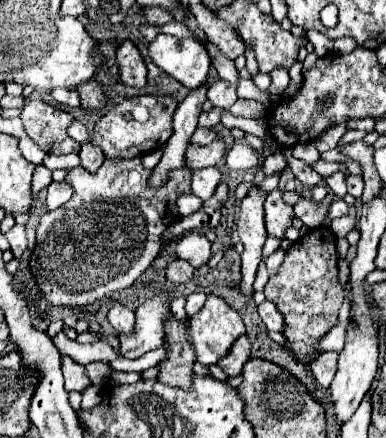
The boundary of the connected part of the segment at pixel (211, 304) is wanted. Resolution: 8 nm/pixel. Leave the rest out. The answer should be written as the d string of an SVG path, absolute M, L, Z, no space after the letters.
M207 296L205 306L191 316L189 338L195 346L197 360L205 366L217 364L243 334L245 324L239 312L227 306L219 296Z

